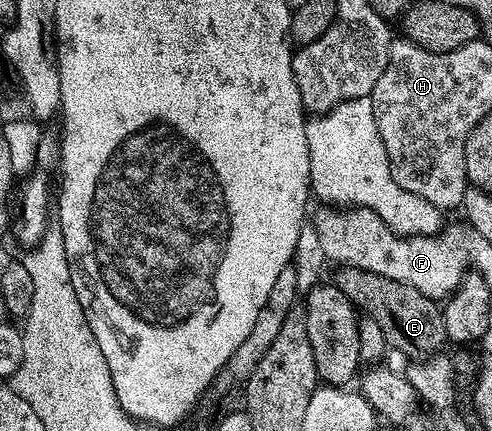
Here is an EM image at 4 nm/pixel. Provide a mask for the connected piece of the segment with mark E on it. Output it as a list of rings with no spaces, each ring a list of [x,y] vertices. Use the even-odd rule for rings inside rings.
[[[353,265],[338,268],[336,272],[337,289],[347,295],[354,309],[379,323],[390,350],[398,349],[403,356],[413,357],[409,359],[429,359],[444,350],[441,349],[447,345],[444,315],[442,306],[434,298],[423,296],[415,291],[415,287],[407,287],[407,283],[375,275]]]

